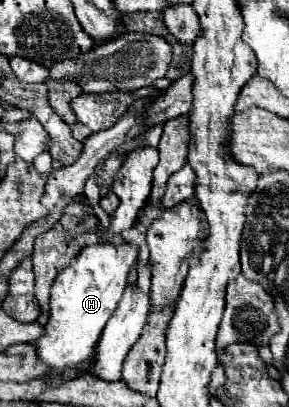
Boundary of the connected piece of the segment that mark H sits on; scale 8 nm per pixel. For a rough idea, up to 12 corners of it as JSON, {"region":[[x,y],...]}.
{"region":[[90,245],[54,279],[34,343],[58,387],[84,373],[138,247]]}

